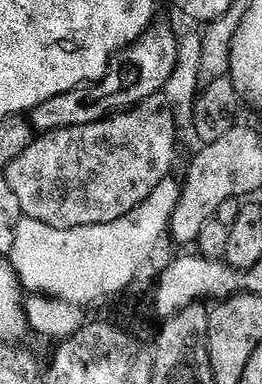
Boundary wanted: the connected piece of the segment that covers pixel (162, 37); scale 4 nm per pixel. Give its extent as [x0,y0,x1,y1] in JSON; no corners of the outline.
[30,28,179,134]

